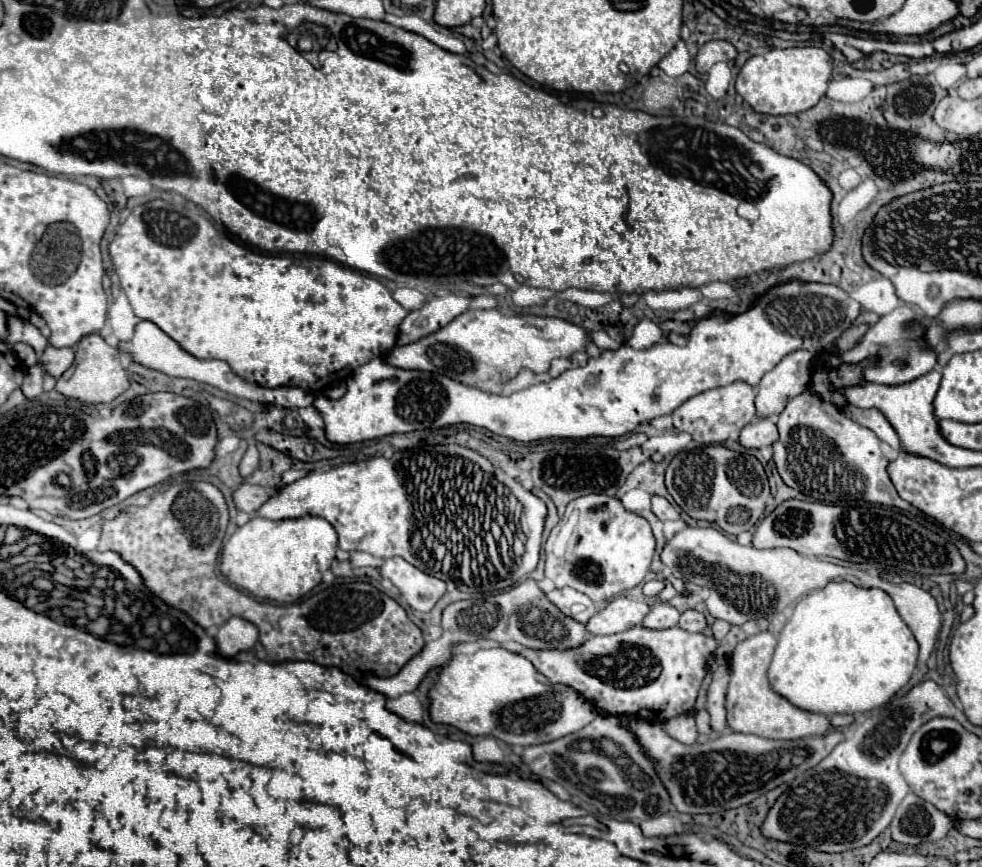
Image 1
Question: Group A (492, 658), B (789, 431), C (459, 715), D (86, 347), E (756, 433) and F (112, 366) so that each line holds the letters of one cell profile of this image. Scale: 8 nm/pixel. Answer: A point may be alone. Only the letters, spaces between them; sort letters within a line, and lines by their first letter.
A C
B
D F
E

